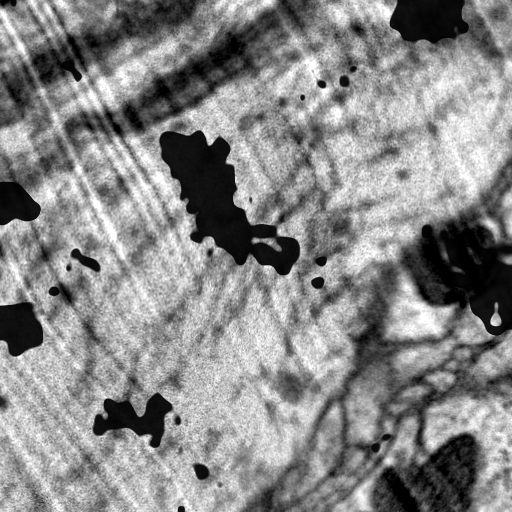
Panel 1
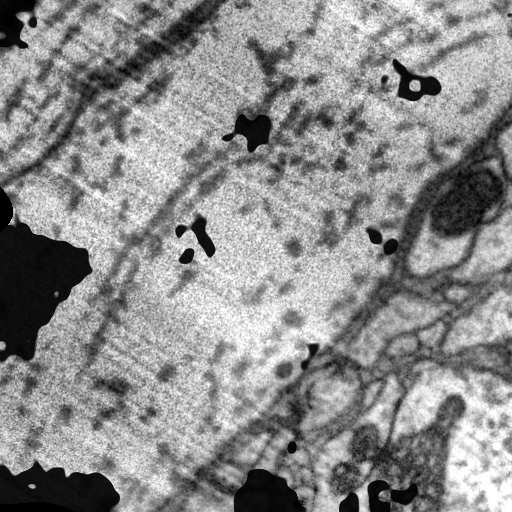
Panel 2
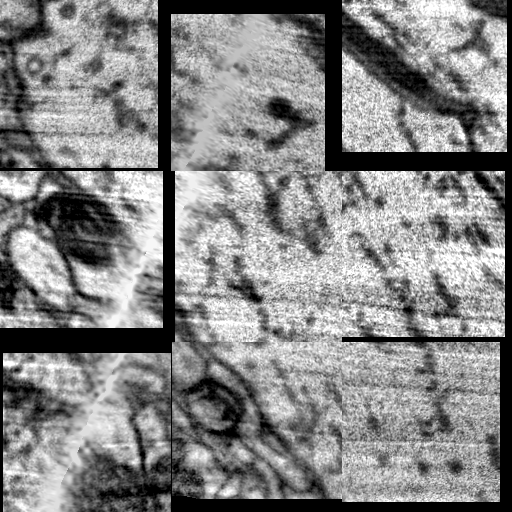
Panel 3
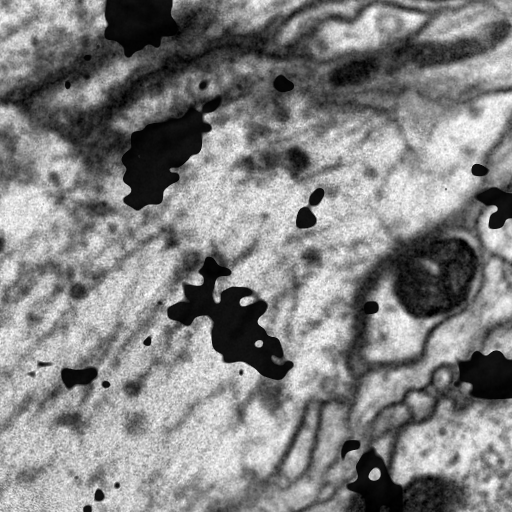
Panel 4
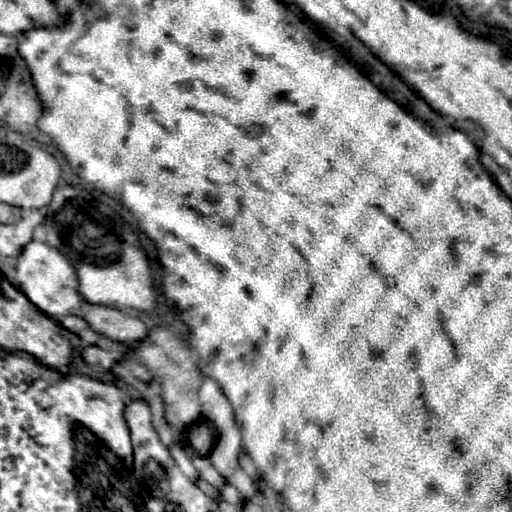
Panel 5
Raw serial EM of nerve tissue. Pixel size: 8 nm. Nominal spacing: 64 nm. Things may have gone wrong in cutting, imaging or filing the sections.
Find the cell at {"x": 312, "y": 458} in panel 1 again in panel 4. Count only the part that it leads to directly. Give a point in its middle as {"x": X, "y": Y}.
{"x": 296, "y": 461}

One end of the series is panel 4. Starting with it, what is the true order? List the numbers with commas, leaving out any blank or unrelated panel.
4, 1, 5, 3, 2

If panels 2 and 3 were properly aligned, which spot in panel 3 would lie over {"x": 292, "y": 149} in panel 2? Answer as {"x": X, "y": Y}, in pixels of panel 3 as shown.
{"x": 289, "y": 193}

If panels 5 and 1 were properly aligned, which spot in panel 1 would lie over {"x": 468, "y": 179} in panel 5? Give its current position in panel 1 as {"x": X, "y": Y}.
{"x": 82, "y": 172}

